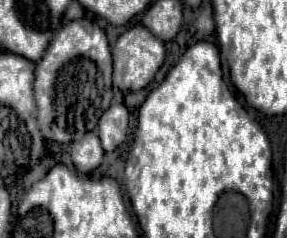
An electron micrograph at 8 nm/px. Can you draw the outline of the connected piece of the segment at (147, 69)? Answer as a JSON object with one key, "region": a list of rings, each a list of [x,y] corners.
{"region":[[[133,26],[113,46],[113,86],[123,92],[145,88],[165,60],[165,44],[145,26]]]}

